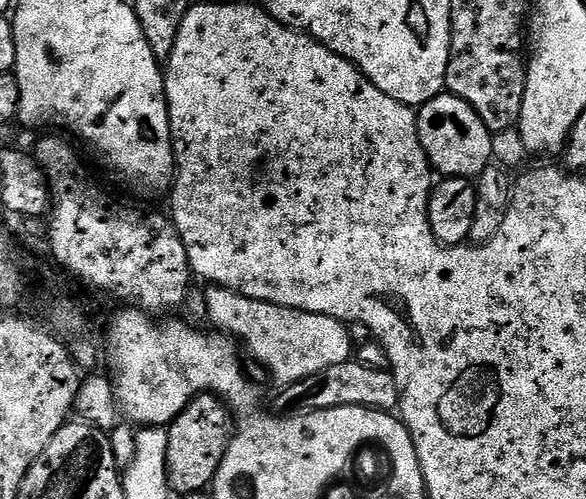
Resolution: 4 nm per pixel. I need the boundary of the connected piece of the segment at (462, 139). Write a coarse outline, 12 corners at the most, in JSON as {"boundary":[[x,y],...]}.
{"boundary":[[457,96],[421,104],[416,133],[441,177],[479,177],[493,132]]}

